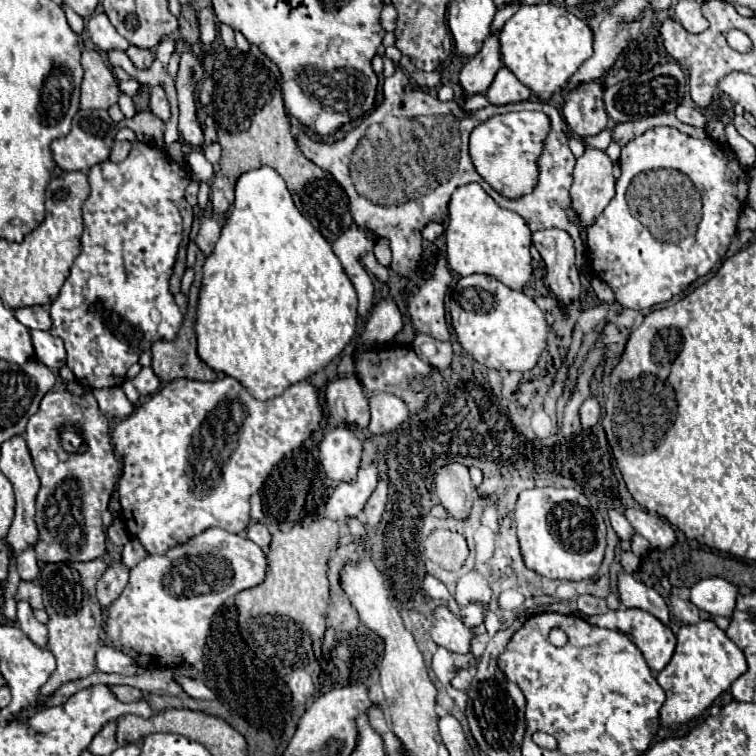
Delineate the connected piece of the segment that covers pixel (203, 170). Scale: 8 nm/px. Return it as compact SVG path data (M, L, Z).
M195 150L187 156L187 162L189 162L189 168L191 168L191 178L197 180L197 182L209 182L215 174L213 170L213 164L203 156L201 150Z

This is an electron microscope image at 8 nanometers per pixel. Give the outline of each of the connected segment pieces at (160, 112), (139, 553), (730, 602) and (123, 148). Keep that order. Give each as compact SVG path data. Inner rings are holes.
M153 86L151 88L151 112L161 118L161 120L169 120L171 118L171 110L169 110L169 102L165 98L165 92L161 86Z
M131 538L131 540L125 544L125 548L123 548L123 558L121 558L123 566L127 566L127 568L131 570L137 562L143 560L143 556L145 556L143 552L145 552L143 546L141 546L135 538Z
M707 578L691 588L691 602L711 616L731 616L739 588L723 578Z
M115 142L109 160L111 160L111 162L121 162L121 160L125 160L127 154L129 154L129 150L131 150L131 142Z

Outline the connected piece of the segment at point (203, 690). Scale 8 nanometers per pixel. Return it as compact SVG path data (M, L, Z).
M179 676L177 680L181 682L183 690L185 690L191 698L207 698L207 700L213 700L213 698L215 698L213 690L209 690L201 680L189 680L189 678L185 678L185 676Z

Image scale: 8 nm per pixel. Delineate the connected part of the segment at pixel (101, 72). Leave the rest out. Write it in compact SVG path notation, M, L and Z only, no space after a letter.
M85 50L81 64L85 70L83 84L81 84L81 108L107 110L109 106L117 104L121 92L105 58L95 50Z

